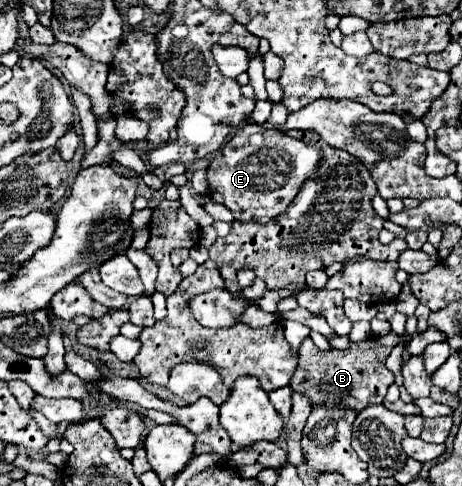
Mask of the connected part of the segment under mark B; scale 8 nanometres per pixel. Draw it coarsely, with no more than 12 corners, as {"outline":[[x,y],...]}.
{"outline":[[306,338],[292,390],[312,408],[384,402],[400,338],[322,352]]}

